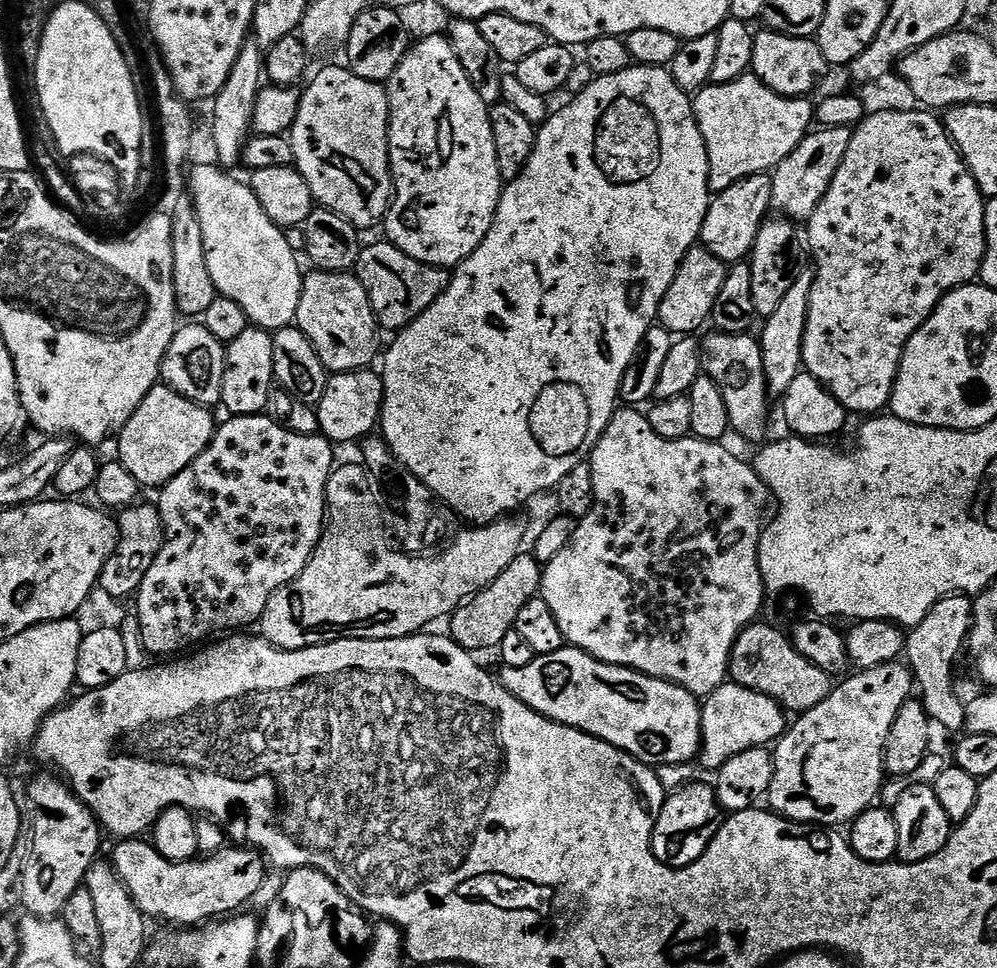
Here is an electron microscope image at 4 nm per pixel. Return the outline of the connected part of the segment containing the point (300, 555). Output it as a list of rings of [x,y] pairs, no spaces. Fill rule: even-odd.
[[[268,414],[232,416],[228,418],[225,424],[223,421],[217,427],[216,435],[208,444],[207,450],[198,454],[198,458],[193,464],[186,466],[186,470],[179,472],[169,484],[163,485],[159,489],[158,507],[164,523],[164,549],[158,554],[154,566],[148,572],[148,577],[144,579],[144,585],[140,587],[140,591],[134,597],[136,616],[140,619],[140,640],[154,655],[160,656],[156,658],[172,658],[177,654],[187,653],[193,646],[203,645],[221,634],[228,634],[233,630],[247,629],[244,628],[247,624],[255,625],[264,615],[266,606],[276,591],[298,579],[302,570],[306,570],[306,566],[312,561],[313,554],[320,546],[320,537],[324,535],[326,505],[328,503],[328,480],[332,476],[334,467],[334,461],[332,461],[334,445],[332,441],[326,439],[323,434],[315,435],[303,436],[300,432],[291,432],[290,429],[275,424],[268,417]]]

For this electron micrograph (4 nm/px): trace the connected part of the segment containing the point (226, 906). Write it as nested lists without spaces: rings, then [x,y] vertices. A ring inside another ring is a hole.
[[[124,838],[117,844],[110,860],[132,891],[137,906],[145,917],[165,920],[172,924],[168,926],[203,926],[217,918],[231,917],[243,909],[243,904],[251,905],[262,890],[262,882],[270,876],[264,869],[265,857],[251,846],[225,846],[203,858],[171,860],[158,854],[144,838]]]

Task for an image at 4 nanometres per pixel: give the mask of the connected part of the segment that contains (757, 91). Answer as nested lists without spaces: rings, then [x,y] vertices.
[[[751,74],[725,84],[709,83],[708,87],[695,93],[692,109],[696,111],[698,130],[706,142],[708,187],[716,194],[751,176],[771,173],[804,141],[814,124],[814,104],[811,99],[778,94]]]

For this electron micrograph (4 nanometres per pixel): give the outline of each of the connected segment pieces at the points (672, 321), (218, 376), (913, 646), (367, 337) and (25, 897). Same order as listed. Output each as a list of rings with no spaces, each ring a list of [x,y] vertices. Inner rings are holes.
[[[703,246],[691,248],[682,258],[678,270],[674,274],[674,282],[670,282],[670,290],[660,303],[659,327],[667,332],[684,338],[689,334],[696,334],[703,324],[709,323],[714,302],[718,302],[718,293],[722,290],[722,282],[726,282],[729,265],[724,261],[714,258],[710,250]]]
[[[203,323],[185,324],[188,324],[185,328],[184,325],[177,327],[176,336],[170,342],[164,355],[163,383],[195,404],[219,405],[222,401],[222,382],[226,370],[224,361],[226,346],[218,338],[214,338],[214,334],[210,334],[210,330],[206,330]]]
[[[969,595],[944,596],[931,607],[926,618],[909,631],[905,641],[905,657],[917,689],[922,692],[920,699],[924,709],[935,725],[956,733],[963,731],[968,721],[965,718],[967,705],[956,692],[953,666],[971,632],[974,608],[975,601]]]
[[[319,270],[309,273],[304,276],[294,324],[304,331],[306,338],[310,338],[325,368],[332,374],[359,372],[372,366],[375,360],[377,363],[382,352],[382,329],[370,306],[370,298],[362,286],[359,275]]]
[[[44,776],[31,785],[29,794],[36,817],[33,854],[25,866],[22,882],[22,904],[33,916],[56,918],[63,913],[72,895],[85,883],[88,871],[97,863],[102,825],[63,779]]]

